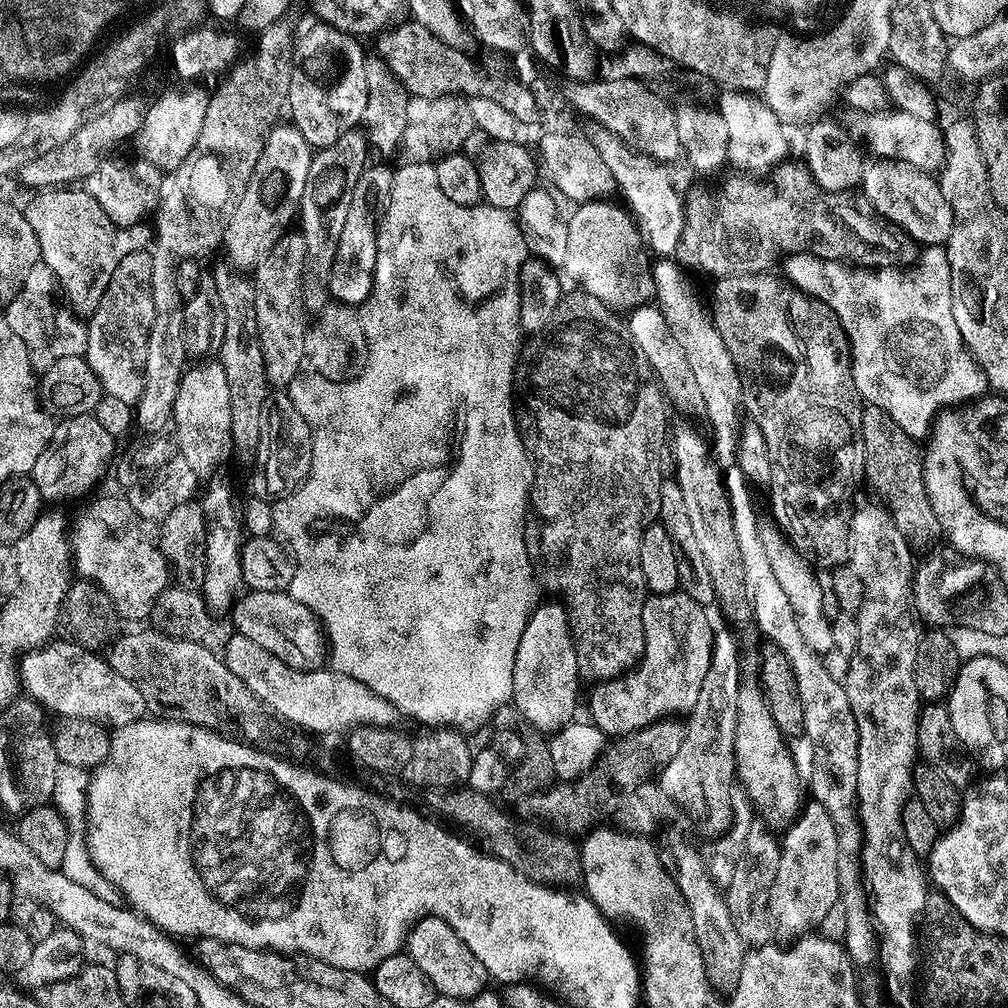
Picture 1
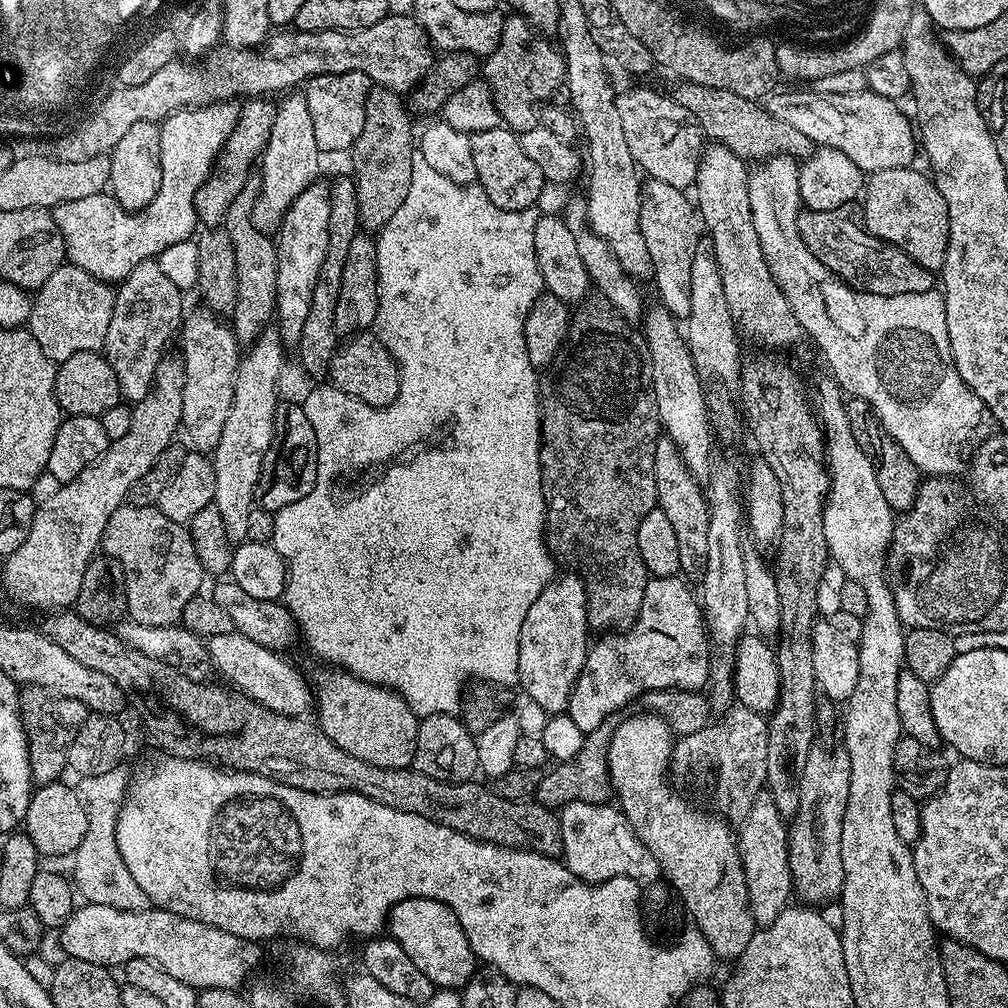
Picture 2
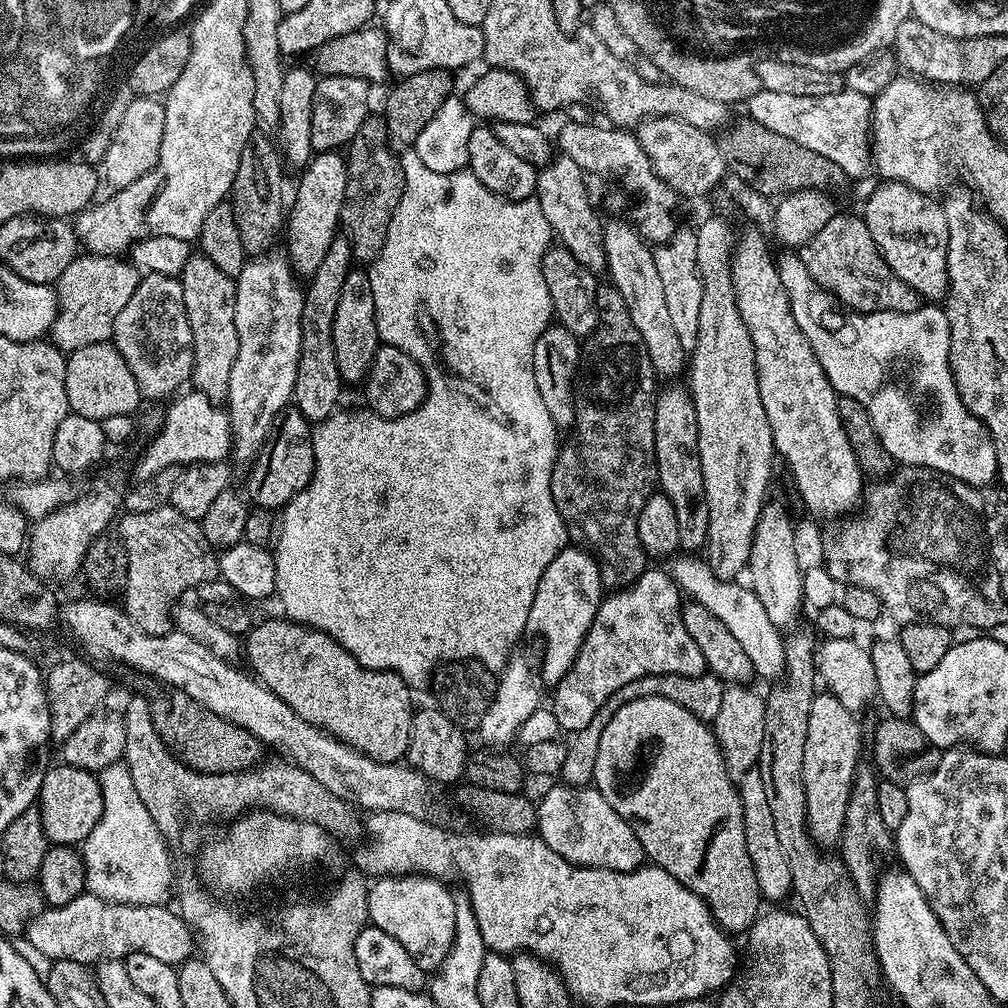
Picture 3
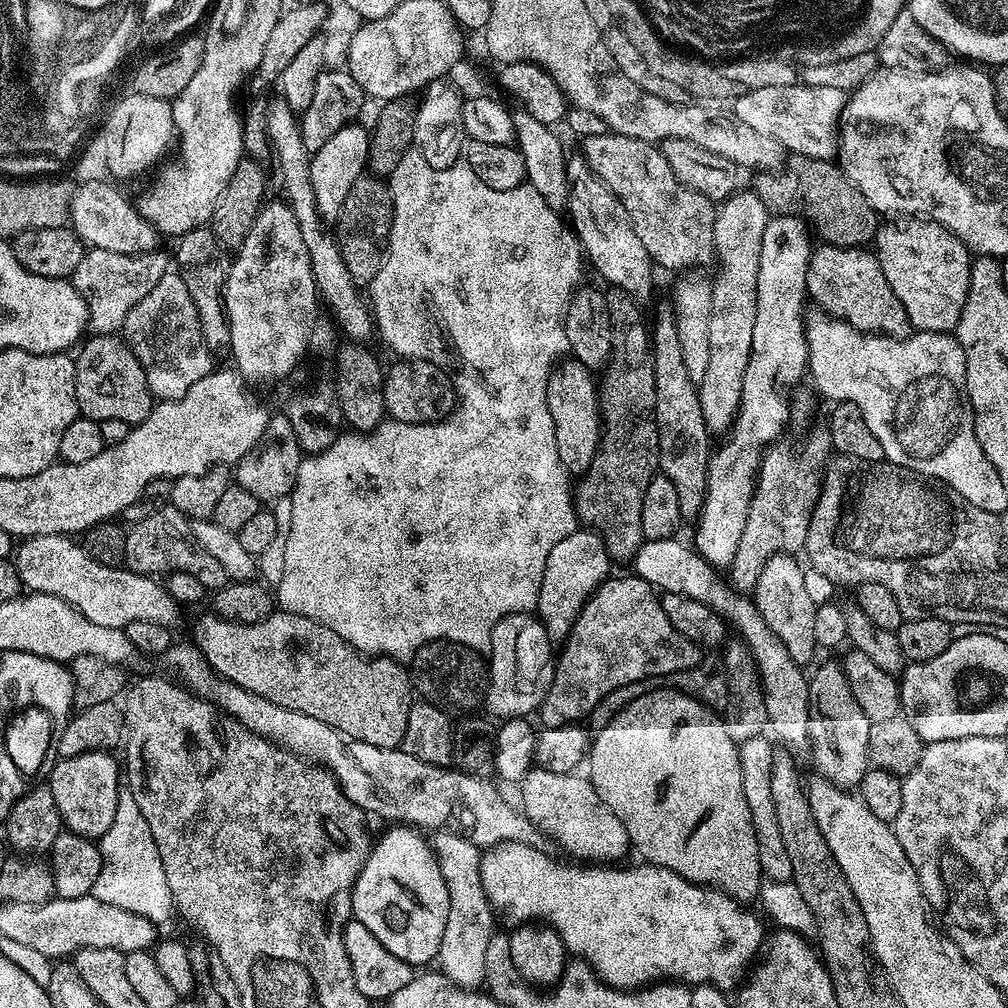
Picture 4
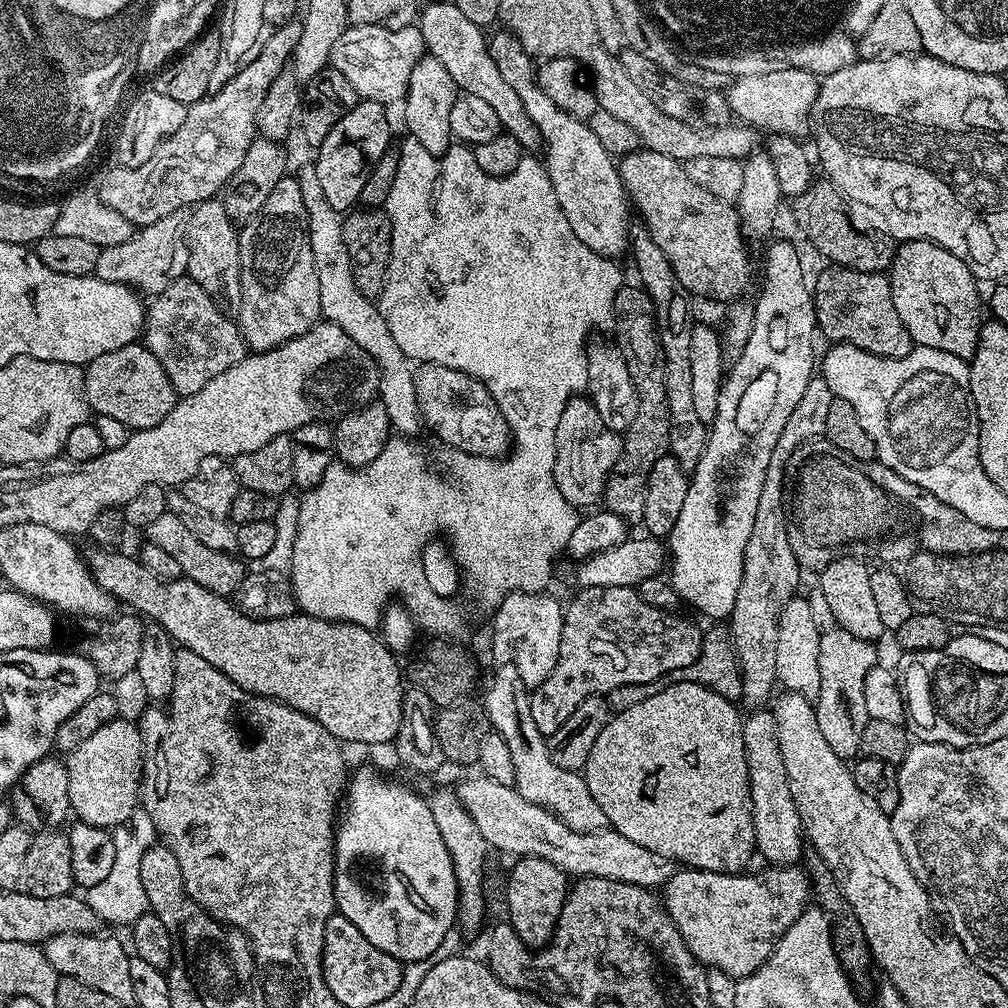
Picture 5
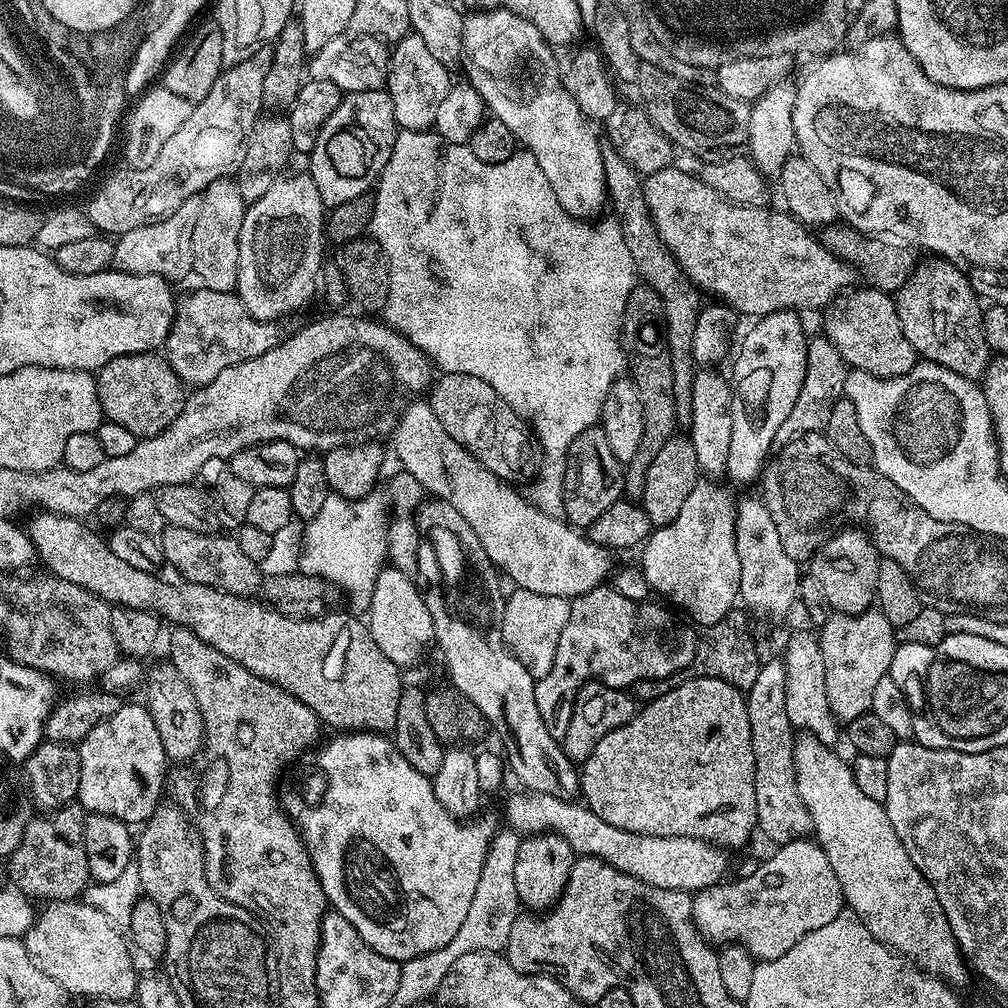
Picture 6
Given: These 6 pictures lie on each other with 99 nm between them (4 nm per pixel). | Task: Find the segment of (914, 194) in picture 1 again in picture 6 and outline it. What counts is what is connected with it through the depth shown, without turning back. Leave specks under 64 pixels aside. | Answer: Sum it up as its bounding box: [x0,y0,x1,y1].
[895,258,990,381]

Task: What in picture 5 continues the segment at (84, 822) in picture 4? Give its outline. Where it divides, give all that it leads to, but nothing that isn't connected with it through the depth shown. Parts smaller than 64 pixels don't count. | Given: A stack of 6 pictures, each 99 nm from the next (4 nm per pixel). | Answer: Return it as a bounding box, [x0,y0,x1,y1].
[67,718,144,830]

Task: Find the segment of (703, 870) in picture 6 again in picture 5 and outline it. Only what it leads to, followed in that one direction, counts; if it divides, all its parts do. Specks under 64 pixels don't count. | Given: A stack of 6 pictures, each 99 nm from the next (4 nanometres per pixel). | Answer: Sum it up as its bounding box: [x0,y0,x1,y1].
[458,774,673,890]

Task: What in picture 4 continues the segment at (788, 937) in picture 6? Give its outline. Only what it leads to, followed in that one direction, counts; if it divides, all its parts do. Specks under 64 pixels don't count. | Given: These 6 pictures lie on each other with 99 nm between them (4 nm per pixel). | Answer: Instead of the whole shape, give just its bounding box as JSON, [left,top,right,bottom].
[480,844,765,990]

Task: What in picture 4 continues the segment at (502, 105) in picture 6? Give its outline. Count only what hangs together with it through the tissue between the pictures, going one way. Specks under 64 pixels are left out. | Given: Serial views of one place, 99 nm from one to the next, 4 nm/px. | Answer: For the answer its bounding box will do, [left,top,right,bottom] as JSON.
[566,154,654,302]

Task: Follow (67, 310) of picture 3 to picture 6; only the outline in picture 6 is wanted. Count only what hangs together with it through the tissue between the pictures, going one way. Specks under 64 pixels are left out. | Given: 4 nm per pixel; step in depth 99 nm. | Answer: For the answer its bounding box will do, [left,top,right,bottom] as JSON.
[112,196,202,282]

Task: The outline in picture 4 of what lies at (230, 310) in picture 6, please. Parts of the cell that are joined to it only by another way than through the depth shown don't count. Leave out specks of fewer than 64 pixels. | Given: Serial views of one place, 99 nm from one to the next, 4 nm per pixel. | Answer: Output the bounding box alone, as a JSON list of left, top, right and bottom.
[122,271,214,401]

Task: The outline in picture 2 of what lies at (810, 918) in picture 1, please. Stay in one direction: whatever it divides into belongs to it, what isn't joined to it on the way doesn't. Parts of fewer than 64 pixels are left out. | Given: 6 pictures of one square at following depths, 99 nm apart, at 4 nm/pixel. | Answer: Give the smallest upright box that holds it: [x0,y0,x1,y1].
[788,746,850,906]

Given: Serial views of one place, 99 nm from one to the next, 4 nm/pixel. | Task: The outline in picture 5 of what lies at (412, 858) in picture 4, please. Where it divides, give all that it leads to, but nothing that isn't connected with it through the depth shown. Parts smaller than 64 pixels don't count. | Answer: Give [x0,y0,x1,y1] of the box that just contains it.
[336,768,458,962]

